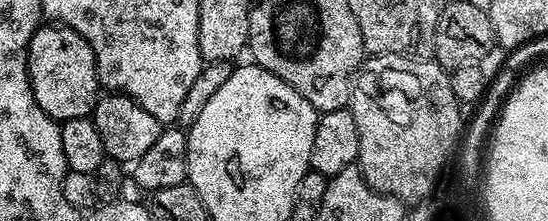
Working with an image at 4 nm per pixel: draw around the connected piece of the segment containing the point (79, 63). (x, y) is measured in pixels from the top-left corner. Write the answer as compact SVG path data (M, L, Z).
M65 26L38 27L32 34L30 47L26 49L26 65L40 110L59 122L84 119L93 113L94 105L100 99L98 63L94 61L92 46L88 46L76 30Z

